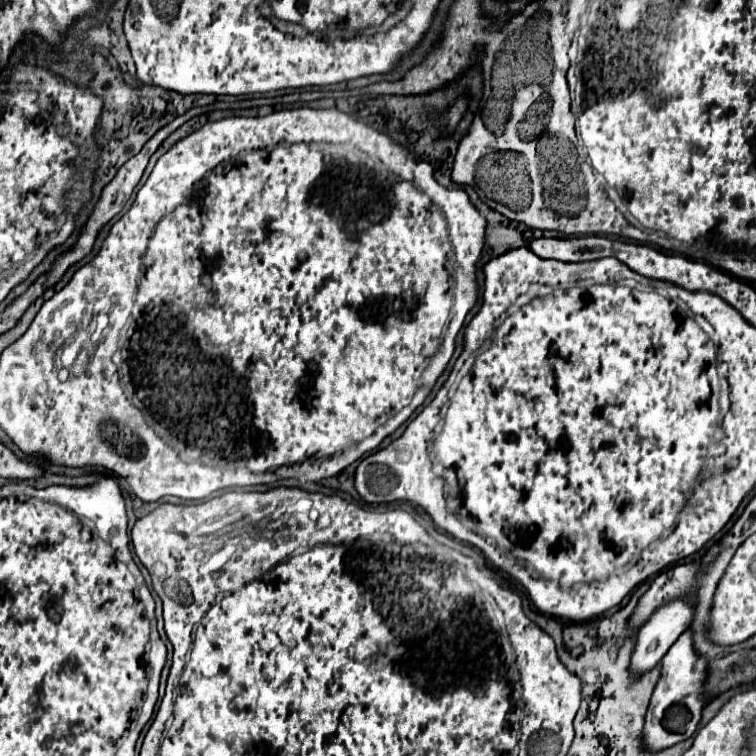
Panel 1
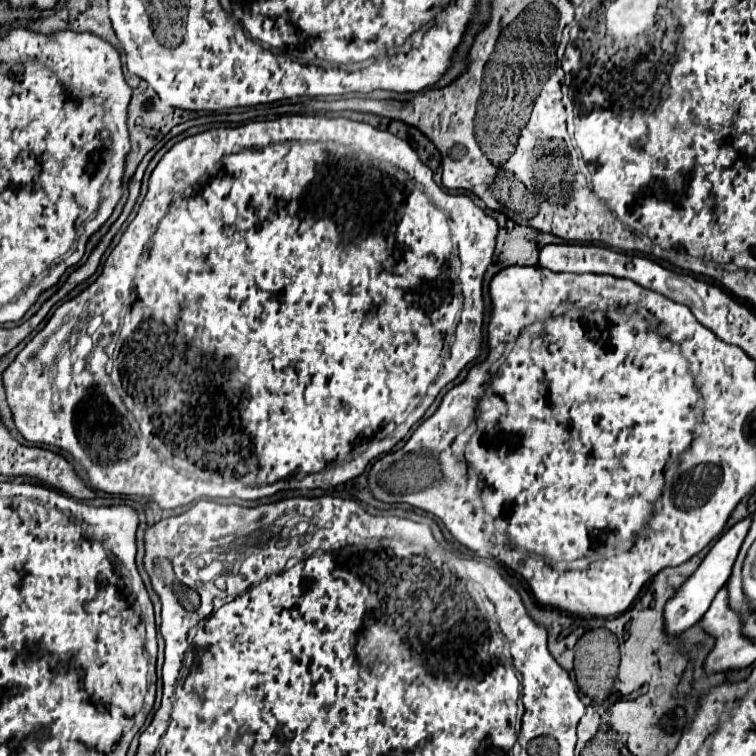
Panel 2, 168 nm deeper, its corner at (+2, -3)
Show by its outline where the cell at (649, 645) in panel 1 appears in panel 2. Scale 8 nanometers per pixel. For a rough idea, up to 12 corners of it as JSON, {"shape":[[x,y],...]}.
{"shape":[[751,520],[719,536],[665,604],[669,634],[703,618],[729,580]]}

